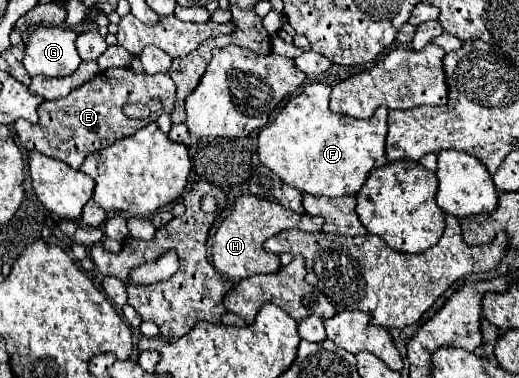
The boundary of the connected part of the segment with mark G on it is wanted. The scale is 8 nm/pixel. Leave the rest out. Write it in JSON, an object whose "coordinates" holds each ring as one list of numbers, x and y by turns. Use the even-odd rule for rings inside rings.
{"coordinates":[[37,27,25,47,27,73,43,77,67,77,81,65,75,49,77,33,67,27]]}

